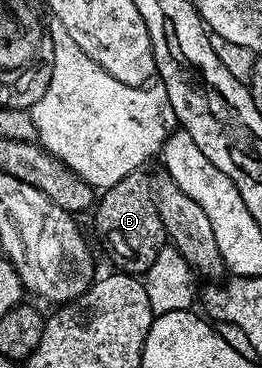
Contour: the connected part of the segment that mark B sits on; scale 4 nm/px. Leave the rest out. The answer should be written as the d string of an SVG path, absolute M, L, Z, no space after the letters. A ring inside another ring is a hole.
M139 169L130 176L122 176L118 184L99 195L94 206L96 230L104 237L112 253L112 262L116 265L113 267L117 271L137 276L147 275L158 252L166 245L162 216L158 216L156 197L152 191L153 175L144 173L143 169Z

